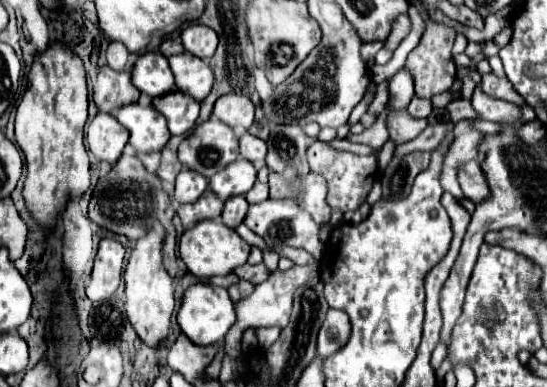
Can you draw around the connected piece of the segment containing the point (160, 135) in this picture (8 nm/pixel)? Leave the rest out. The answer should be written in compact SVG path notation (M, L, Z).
M128 103L116 109L114 117L130 131L130 145L138 153L162 151L170 139L164 115L152 109L152 105L140 107L138 103Z

